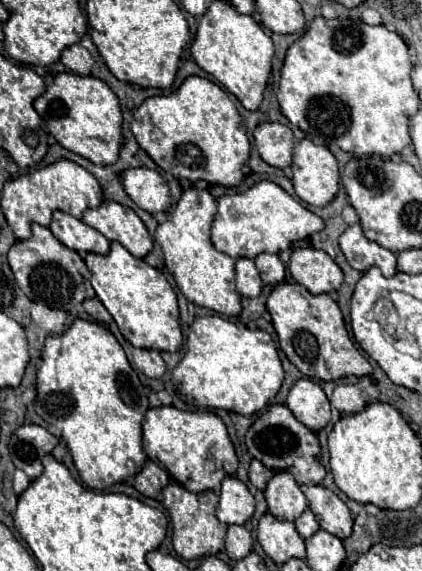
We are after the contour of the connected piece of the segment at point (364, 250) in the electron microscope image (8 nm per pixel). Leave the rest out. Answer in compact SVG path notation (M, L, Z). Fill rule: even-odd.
M360 224L350 226L340 236L340 250L344 252L348 264L360 272L366 272L370 266L378 266L384 276L396 274L396 254L368 240L362 234Z

